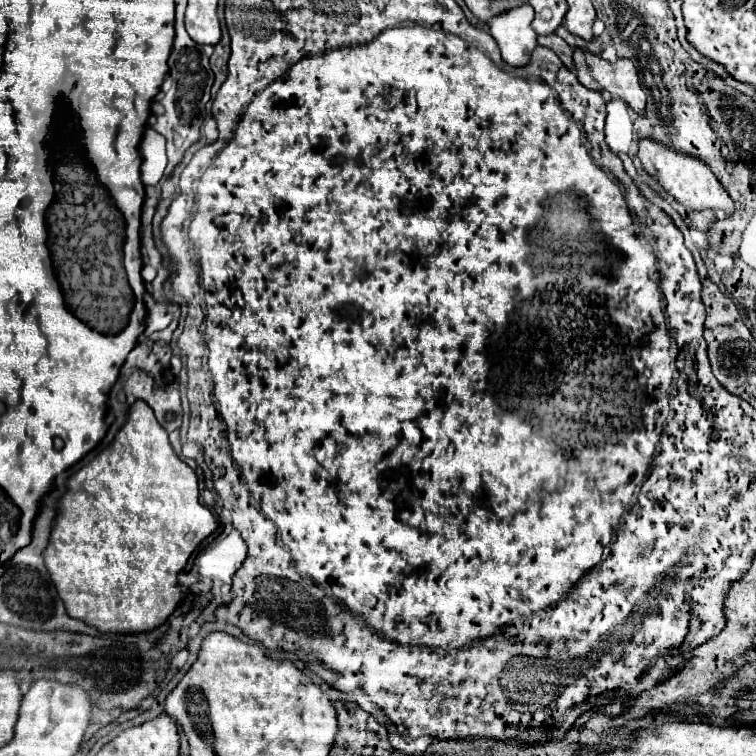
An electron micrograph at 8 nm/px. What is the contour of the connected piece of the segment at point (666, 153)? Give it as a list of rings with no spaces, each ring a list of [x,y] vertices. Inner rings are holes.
[[[644,138],[640,142],[640,150],[638,150],[638,158],[644,166],[644,170],[654,176],[660,186],[670,194],[674,196],[676,202],[700,212],[700,210],[722,210],[724,214],[732,216],[734,214],[734,202],[732,198],[728,196],[728,192],[722,188],[722,184],[716,180],[716,176],[712,174],[712,170],[708,168],[706,162],[698,160],[698,158],[692,158],[692,156],[686,156],[686,154],[678,154],[676,150],[670,150],[654,140],[648,140]]]

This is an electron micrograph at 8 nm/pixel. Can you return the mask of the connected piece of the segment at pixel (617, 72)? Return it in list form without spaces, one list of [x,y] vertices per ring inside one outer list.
[[[574,48],[574,64],[582,86],[624,100],[636,114],[646,112],[646,92],[642,90],[638,70],[630,60],[624,58],[610,64],[600,56]]]

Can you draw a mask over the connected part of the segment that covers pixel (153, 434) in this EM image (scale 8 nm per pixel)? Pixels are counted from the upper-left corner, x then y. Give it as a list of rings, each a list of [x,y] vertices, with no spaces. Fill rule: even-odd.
[[[138,400],[128,414],[128,422],[126,426],[118,432],[116,440],[104,450],[100,452],[90,464],[86,464],[80,472],[76,472],[70,480],[68,480],[68,492],[62,496],[60,502],[60,514],[52,526],[52,536],[50,536],[50,544],[44,552],[44,560],[46,560],[46,568],[52,576],[52,582],[60,594],[60,598],[64,600],[66,612],[72,618],[78,618],[82,622],[86,622],[88,626],[94,626],[96,630],[100,630],[102,634],[142,634],[142,632],[150,632],[158,626],[162,626],[166,622],[166,618],[176,610],[176,606],[182,602],[182,588],[178,584],[178,574],[184,570],[188,558],[192,556],[192,552],[198,548],[198,544],[208,538],[216,528],[218,528],[218,520],[216,516],[204,508],[198,502],[198,478],[194,474],[194,470],[190,466],[186,466],[172,450],[172,446],[168,444],[168,434],[166,430],[162,430],[162,426],[158,424],[158,420],[154,418],[152,410],[148,408],[146,402]]]

